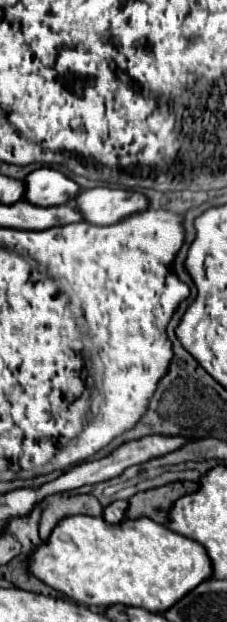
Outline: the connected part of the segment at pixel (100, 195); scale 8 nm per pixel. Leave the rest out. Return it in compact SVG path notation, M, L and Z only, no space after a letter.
M90 188L82 190L74 198L78 210L82 210L82 218L96 226L114 224L134 212L142 212L148 208L148 200L144 194L124 188Z

